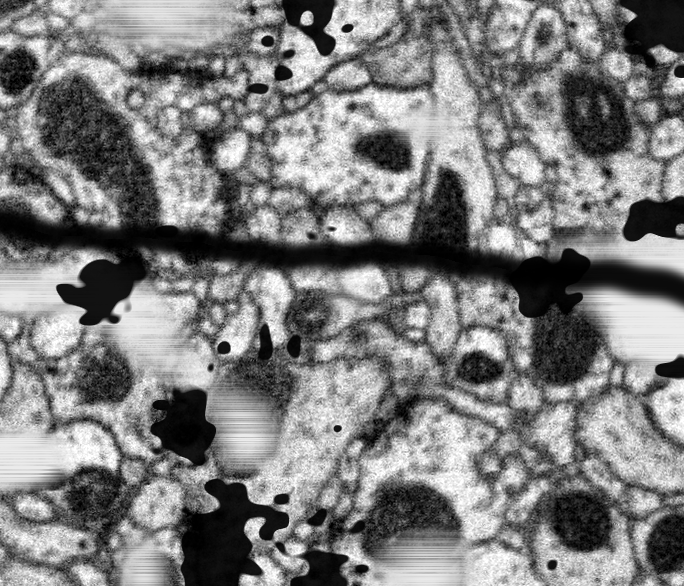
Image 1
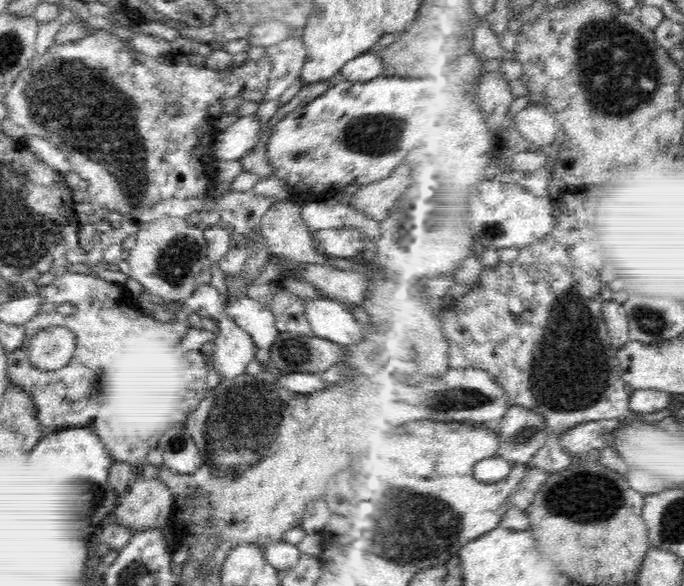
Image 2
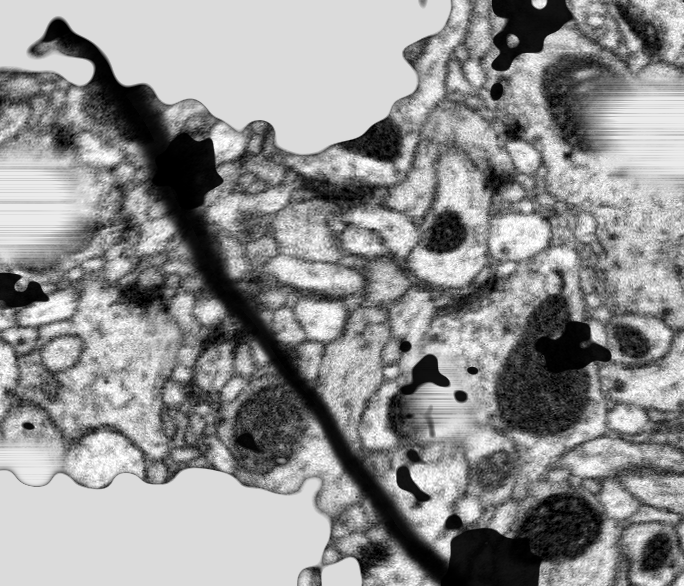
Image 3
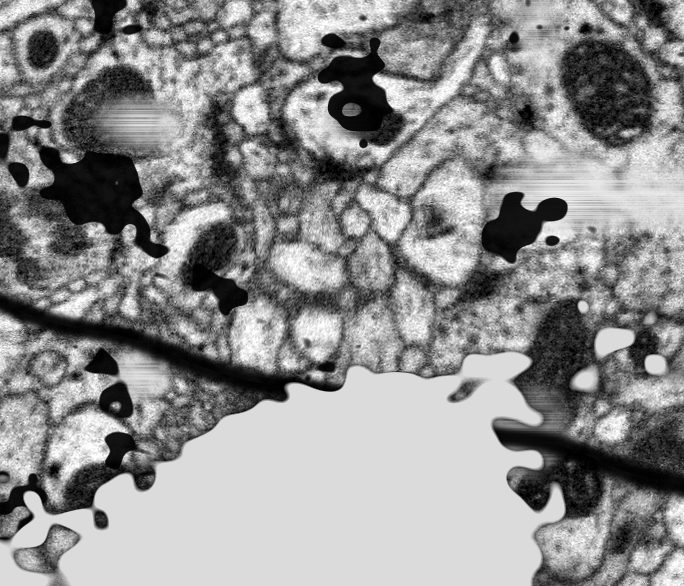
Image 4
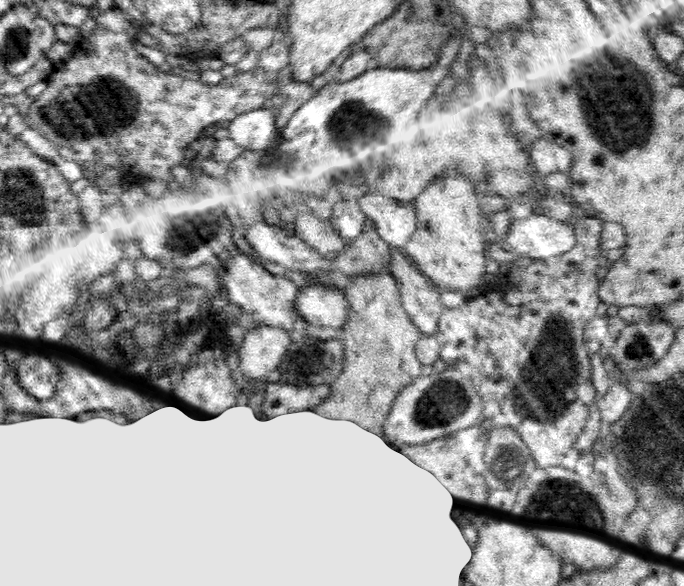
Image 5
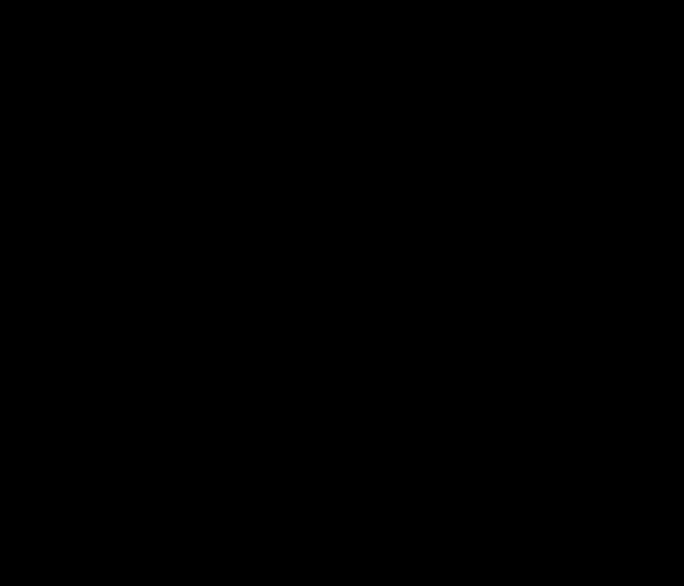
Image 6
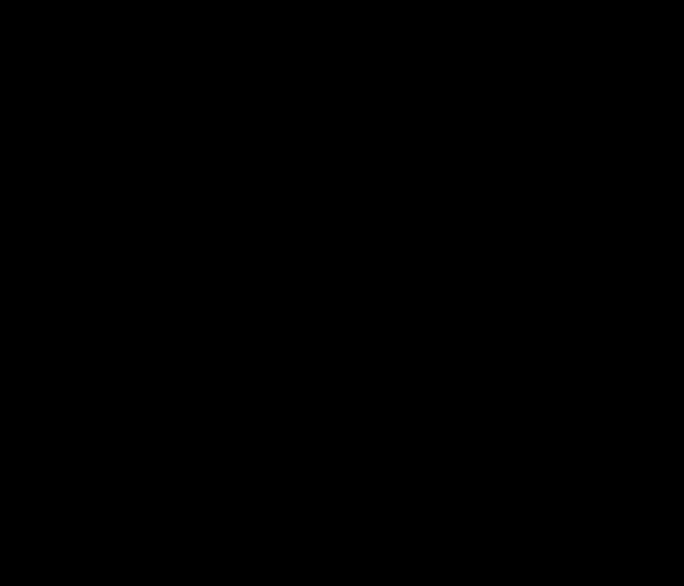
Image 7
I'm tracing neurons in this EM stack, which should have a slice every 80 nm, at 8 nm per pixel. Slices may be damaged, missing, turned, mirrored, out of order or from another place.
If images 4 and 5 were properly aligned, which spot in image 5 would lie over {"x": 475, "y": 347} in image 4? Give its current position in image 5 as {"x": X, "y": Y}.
{"x": 482, "y": 342}

